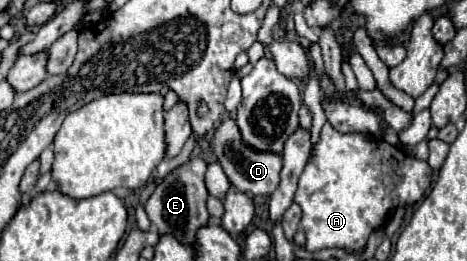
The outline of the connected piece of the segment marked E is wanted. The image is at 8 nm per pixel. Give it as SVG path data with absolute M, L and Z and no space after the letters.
M190 157L186 165L180 165L178 169L170 171L166 179L150 195L150 199L146 201L146 213L152 225L160 231L160 235L172 233L176 239L194 245L196 229L206 225L206 221L210 219L210 213L206 209L208 191L204 187L204 173L206 173L206 163L200 157Z

